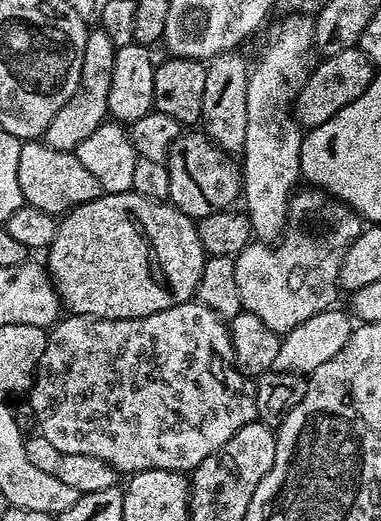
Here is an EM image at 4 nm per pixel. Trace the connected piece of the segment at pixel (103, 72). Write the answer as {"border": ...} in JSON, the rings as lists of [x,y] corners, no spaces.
{"border":[[[90,29],[86,32],[84,41],[84,65],[80,85],[76,93],[60,108],[60,113],[52,117],[44,136],[44,142],[52,149],[72,151],[89,137],[102,123],[108,119],[108,88],[112,85],[112,61],[114,60],[115,48],[108,38],[108,33],[100,29]]]}

